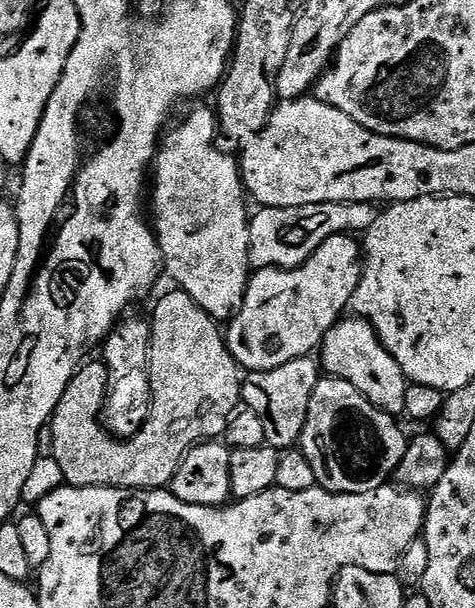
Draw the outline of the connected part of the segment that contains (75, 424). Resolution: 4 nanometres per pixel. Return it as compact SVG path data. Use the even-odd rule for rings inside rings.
M102 361L84 362L80 367L79 372L73 377L73 381L69 381L69 389L65 389L65 393L61 397L61 401L57 405L55 412L51 414L51 422L49 424L49 435L51 431L51 447L49 447L50 454L55 456L57 465L61 465L61 473L63 474L63 481L69 487L124 487L125 489L141 489L145 491L146 488L143 483L155 483L155 471L159 471L159 463L155 463L155 459L147 459L147 455L123 455L123 444L116 439L106 426L101 422L101 412L103 410L103 401L107 398L107 365Z

